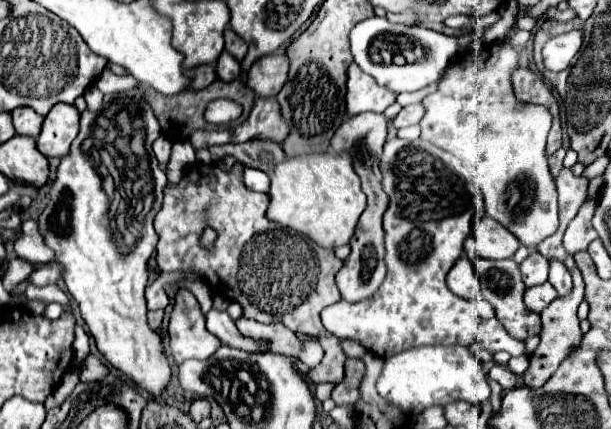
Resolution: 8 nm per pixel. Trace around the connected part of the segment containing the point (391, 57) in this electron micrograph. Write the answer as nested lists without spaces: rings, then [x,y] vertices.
[[[367,18],[351,30],[351,54],[355,64],[369,76],[377,80],[379,86],[401,94],[413,92],[429,86],[439,80],[447,64],[457,58],[459,42],[453,36],[423,28],[423,26],[405,26],[393,24],[387,18]]]

